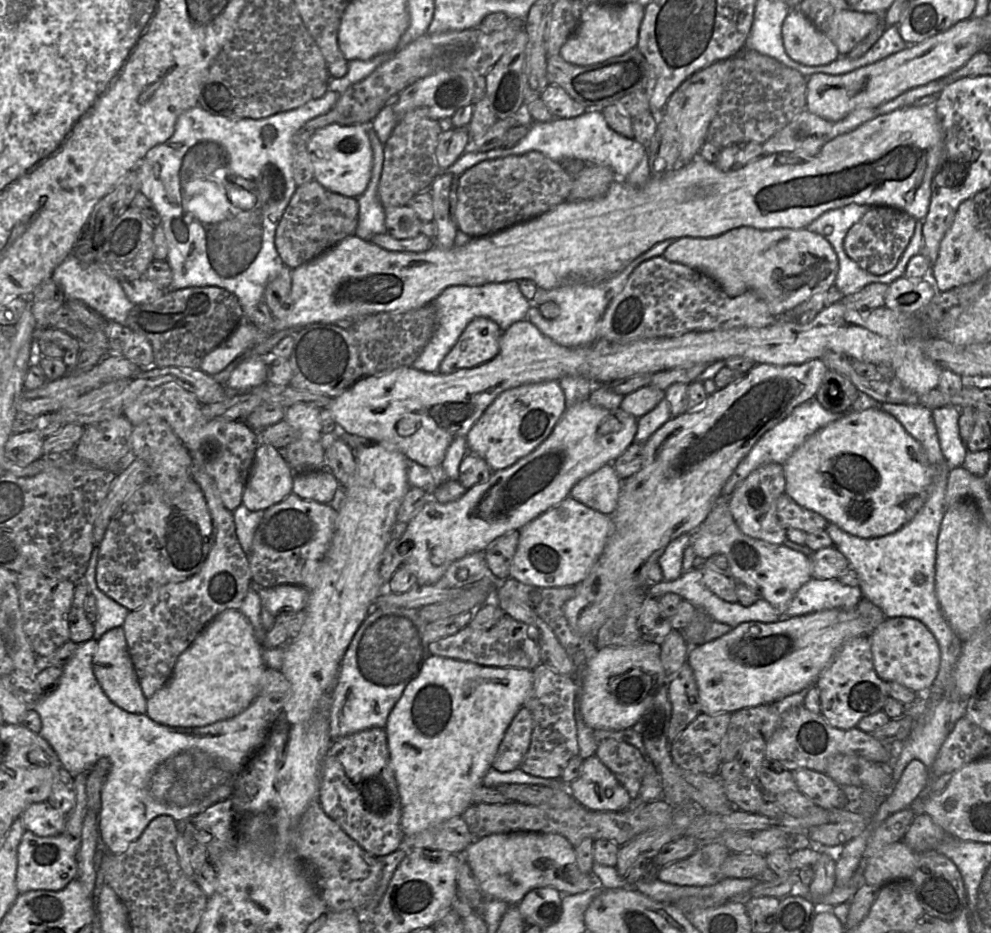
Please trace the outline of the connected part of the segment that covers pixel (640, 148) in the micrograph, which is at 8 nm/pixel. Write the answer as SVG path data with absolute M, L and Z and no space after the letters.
M588 110L574 118L554 117L549 122L533 123L529 132L510 148L500 147L486 152L467 150L443 172L458 177L467 169L485 160L537 151L559 164L568 163L570 160L580 160L587 164L608 166L617 177L623 178L629 184L645 185L652 178L649 171L648 150L636 140L624 137L612 130L601 111Z

